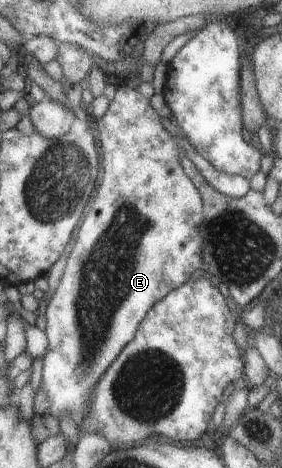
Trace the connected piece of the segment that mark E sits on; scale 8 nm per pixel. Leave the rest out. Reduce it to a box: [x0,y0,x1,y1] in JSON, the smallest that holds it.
[41,84,204,425]

